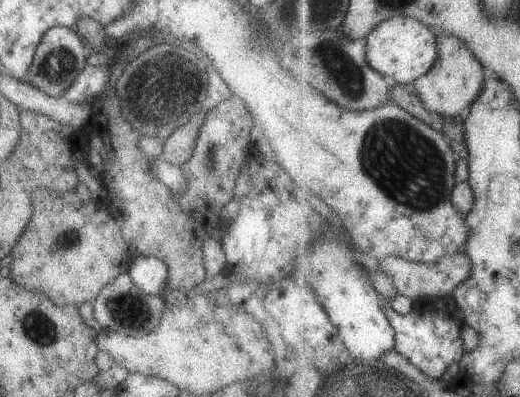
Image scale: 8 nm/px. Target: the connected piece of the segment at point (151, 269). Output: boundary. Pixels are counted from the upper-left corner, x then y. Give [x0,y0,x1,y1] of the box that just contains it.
[127,256,168,295]

